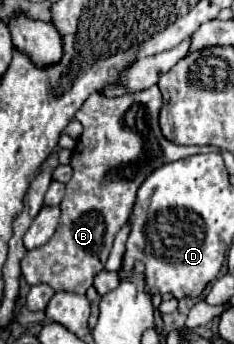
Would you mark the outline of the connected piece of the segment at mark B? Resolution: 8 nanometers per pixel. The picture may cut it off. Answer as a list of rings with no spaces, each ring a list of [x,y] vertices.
[[[152,86],[120,98],[104,98],[94,92],[76,112],[74,118],[82,122],[84,132],[72,150],[72,178],[60,204],[62,216],[58,226],[62,228],[56,230],[56,236],[48,244],[26,252],[22,258],[22,276],[30,286],[44,282],[54,290],[86,294],[94,276],[108,260],[116,232],[130,218],[142,180],[162,164],[216,151],[213,146],[176,146],[168,142],[158,126],[160,108],[162,94]]]

